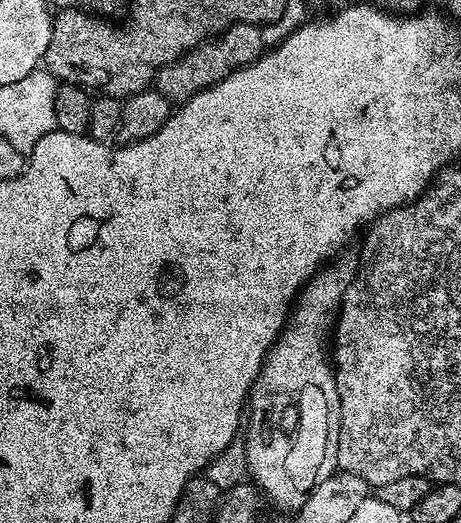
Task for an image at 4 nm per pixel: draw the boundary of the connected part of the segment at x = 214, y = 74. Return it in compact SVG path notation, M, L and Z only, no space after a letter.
M238 22L228 30L224 30L222 34L210 39L198 53L182 54L177 61L156 70L154 89L161 91L163 95L171 99L172 103L182 104L192 98L198 90L204 90L242 66L257 61L263 55L264 49L260 27Z

